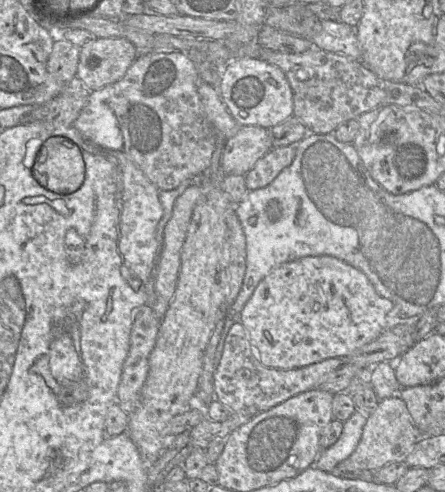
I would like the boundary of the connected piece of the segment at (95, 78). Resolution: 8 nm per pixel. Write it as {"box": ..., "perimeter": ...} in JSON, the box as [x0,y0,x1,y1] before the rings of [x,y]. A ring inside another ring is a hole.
{"box":[76,38,137,92],"perimeter":[[[96,38],[80,48],[76,77],[90,92],[120,80],[137,59],[137,48],[125,38]]]}

